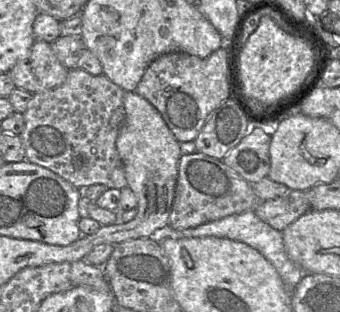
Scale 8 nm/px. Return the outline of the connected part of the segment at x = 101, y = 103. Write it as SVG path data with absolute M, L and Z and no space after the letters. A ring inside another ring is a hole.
M80 68L69 70L64 83L61 84L60 86L44 92L33 94L28 109L26 110L25 113L23 113L24 129L22 133L19 135L22 141L23 148L25 150L26 160L30 163L51 170L59 177L68 181L74 187L78 188L80 191L94 184L102 184L109 189L119 189L119 190L127 187L124 166L116 148L116 140L125 120L123 94L124 90L122 90L119 86L111 82L104 74L93 76Z

